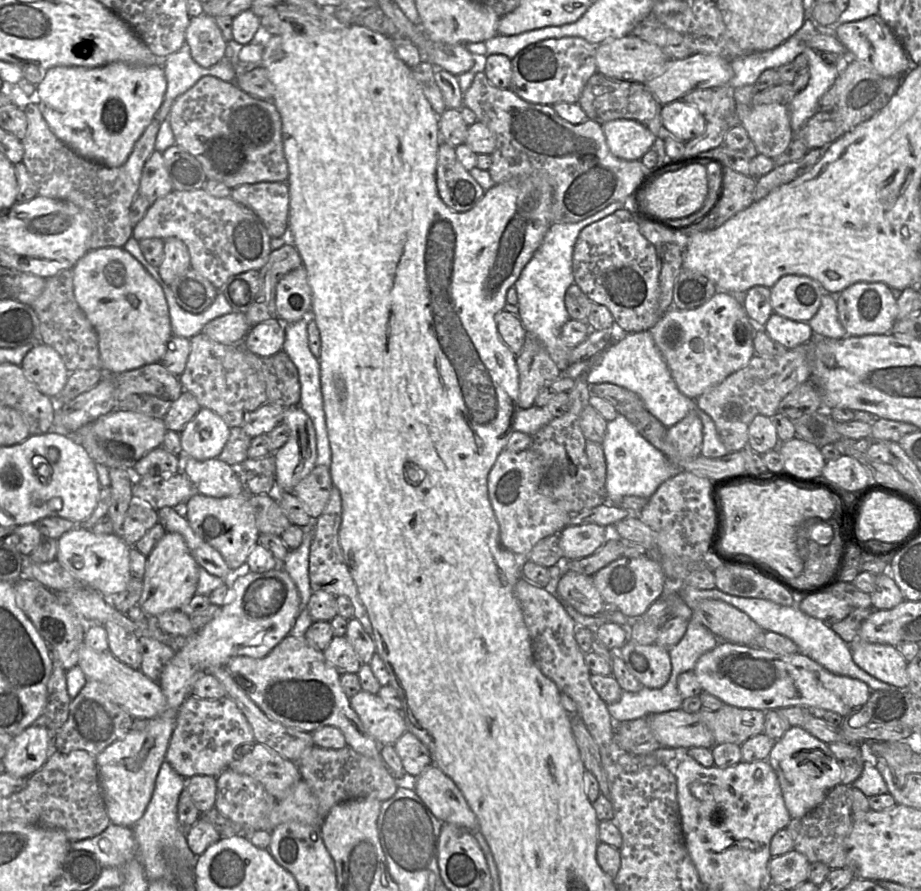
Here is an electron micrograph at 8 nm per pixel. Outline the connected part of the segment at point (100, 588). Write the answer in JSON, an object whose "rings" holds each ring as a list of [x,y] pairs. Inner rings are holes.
{"rings":[[[77,526],[58,539],[56,560],[81,584],[111,599],[123,592],[132,575],[130,572],[131,546],[120,534],[96,534]]]}

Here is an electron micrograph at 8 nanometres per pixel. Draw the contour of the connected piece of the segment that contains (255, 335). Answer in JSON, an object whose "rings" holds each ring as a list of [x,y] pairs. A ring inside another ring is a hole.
{"rings":[[[279,319],[261,322],[249,330],[242,345],[253,354],[268,357],[282,351],[285,325]]]}

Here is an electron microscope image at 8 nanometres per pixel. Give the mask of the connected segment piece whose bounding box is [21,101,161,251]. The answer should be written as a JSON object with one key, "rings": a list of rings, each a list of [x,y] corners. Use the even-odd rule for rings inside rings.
{"rings":[[[35,101],[25,107],[24,113],[28,127],[21,140],[24,147],[22,162],[36,186],[38,196],[72,203],[87,215],[90,221],[89,251],[123,247],[132,236],[130,206],[139,194],[142,170],[155,150],[161,123],[154,118],[135,142],[126,162],[111,168],[79,156],[60,141],[48,126]]]}

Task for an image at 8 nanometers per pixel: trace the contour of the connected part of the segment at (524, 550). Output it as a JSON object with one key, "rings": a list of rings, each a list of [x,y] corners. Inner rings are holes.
{"rings":[[[503,449],[488,474],[488,497],[499,524],[502,545],[519,557],[526,557],[542,539],[558,534],[570,524],[571,515],[540,491],[542,463],[536,452]]]}

